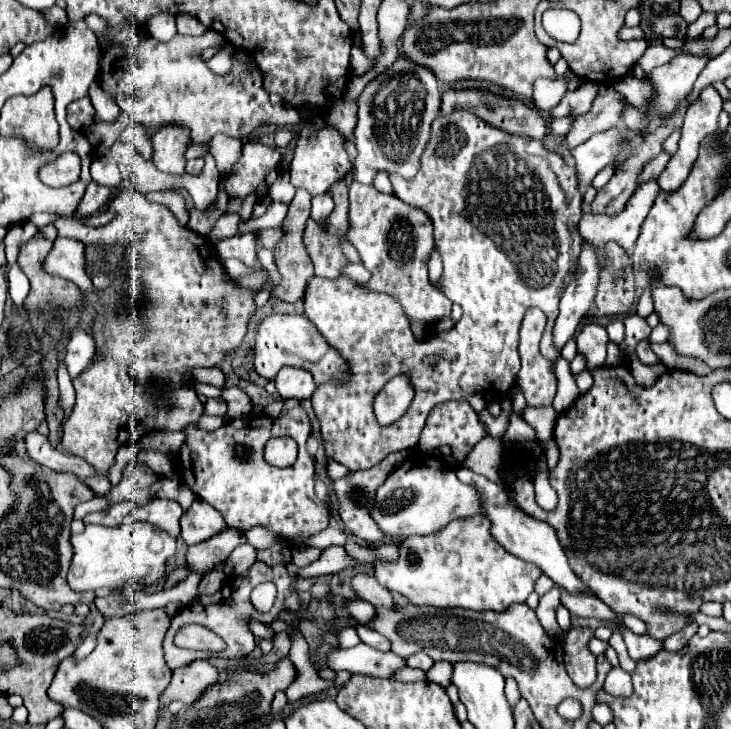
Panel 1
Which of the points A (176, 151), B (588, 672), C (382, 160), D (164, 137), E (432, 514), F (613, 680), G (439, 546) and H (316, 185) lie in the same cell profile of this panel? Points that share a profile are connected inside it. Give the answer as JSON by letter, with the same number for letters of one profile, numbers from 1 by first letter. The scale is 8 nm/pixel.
{"A":1,"B":2,"C":3,"D":1,"E":4,"F":5,"G":6,"H":7}

